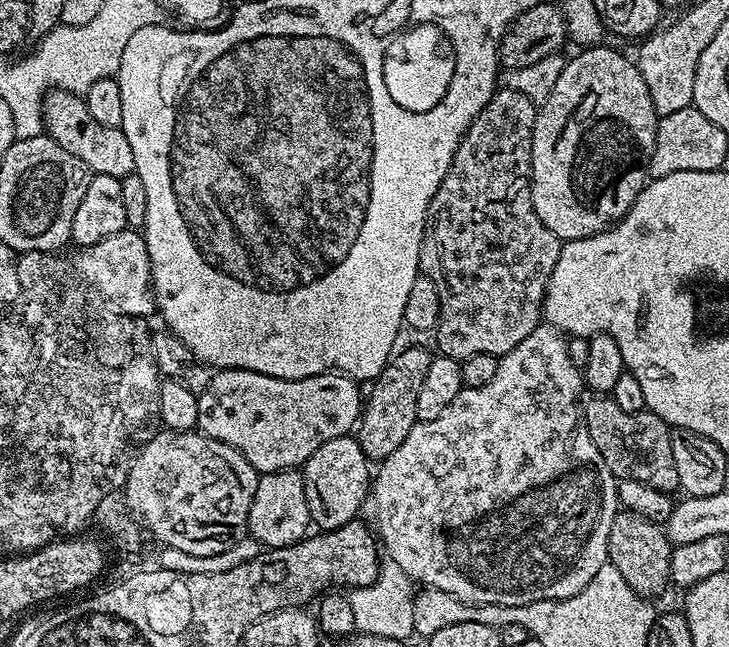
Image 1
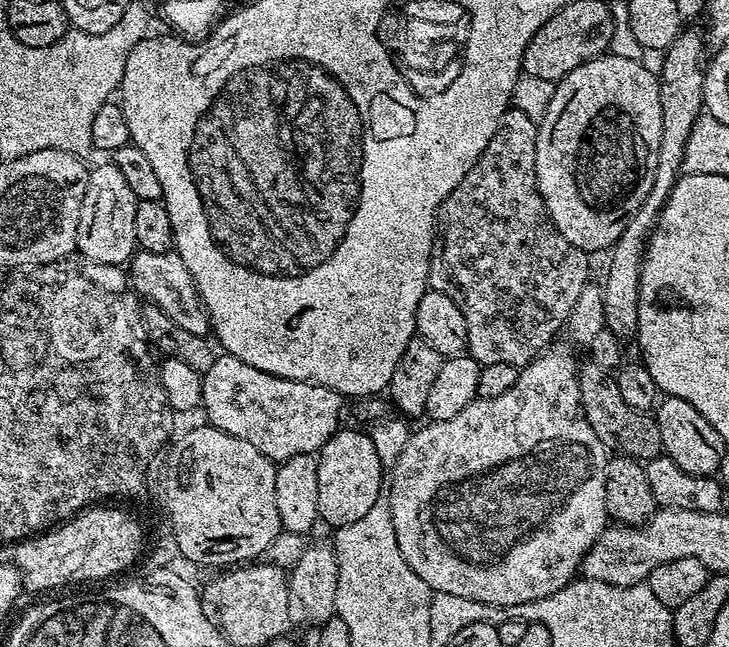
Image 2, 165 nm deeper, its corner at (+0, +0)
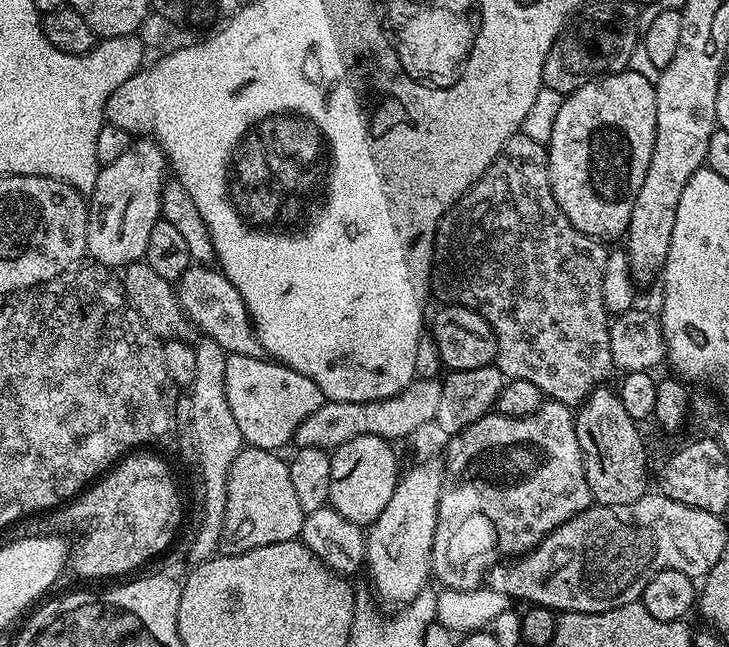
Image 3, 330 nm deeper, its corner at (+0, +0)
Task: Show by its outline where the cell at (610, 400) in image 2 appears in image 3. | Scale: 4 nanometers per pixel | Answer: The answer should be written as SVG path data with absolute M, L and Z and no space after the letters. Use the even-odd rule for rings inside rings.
M523 130L504 143L498 158L494 158L492 165L481 174L478 182L473 184L451 208L448 213L440 219L440 225L436 228L436 241L432 243L432 279L430 281L431 291L440 299L440 302L449 304L461 304L463 308L474 310L494 330L496 335L496 358L495 367L500 369L508 380L525 380L534 382L538 390L544 392L548 400L557 400L569 406L579 406L584 403L596 388L605 383L604 380L611 372L614 372L612 355L610 354L610 313L604 304L604 291L602 290L602 278L606 278L606 262L608 261L609 249L601 241L592 236L582 234L562 214L558 202L552 193L550 186L550 170L548 169L547 147L534 138L526 138Z

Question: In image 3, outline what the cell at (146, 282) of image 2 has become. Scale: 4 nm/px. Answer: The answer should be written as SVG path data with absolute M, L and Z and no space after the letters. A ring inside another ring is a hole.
M219 267L187 268L179 280L175 281L174 287L182 310L186 310L192 323L207 339L218 342L218 346L222 346L224 352L234 356L265 358L264 347L258 338L256 327L252 325L252 319L242 294L238 294L234 282L230 282L230 278L226 278Z

